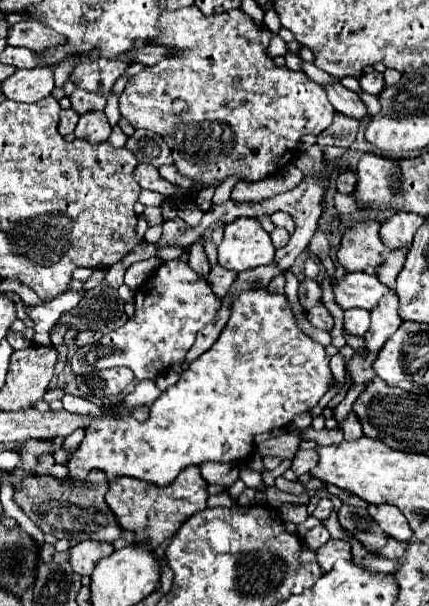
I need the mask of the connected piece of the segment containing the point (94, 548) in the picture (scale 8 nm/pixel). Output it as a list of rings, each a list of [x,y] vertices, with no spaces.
[[[80,541],[74,547],[68,549],[68,563],[72,565],[74,573],[80,575],[90,575],[94,565],[102,559],[108,557],[114,551],[110,543],[100,543],[100,541]]]

